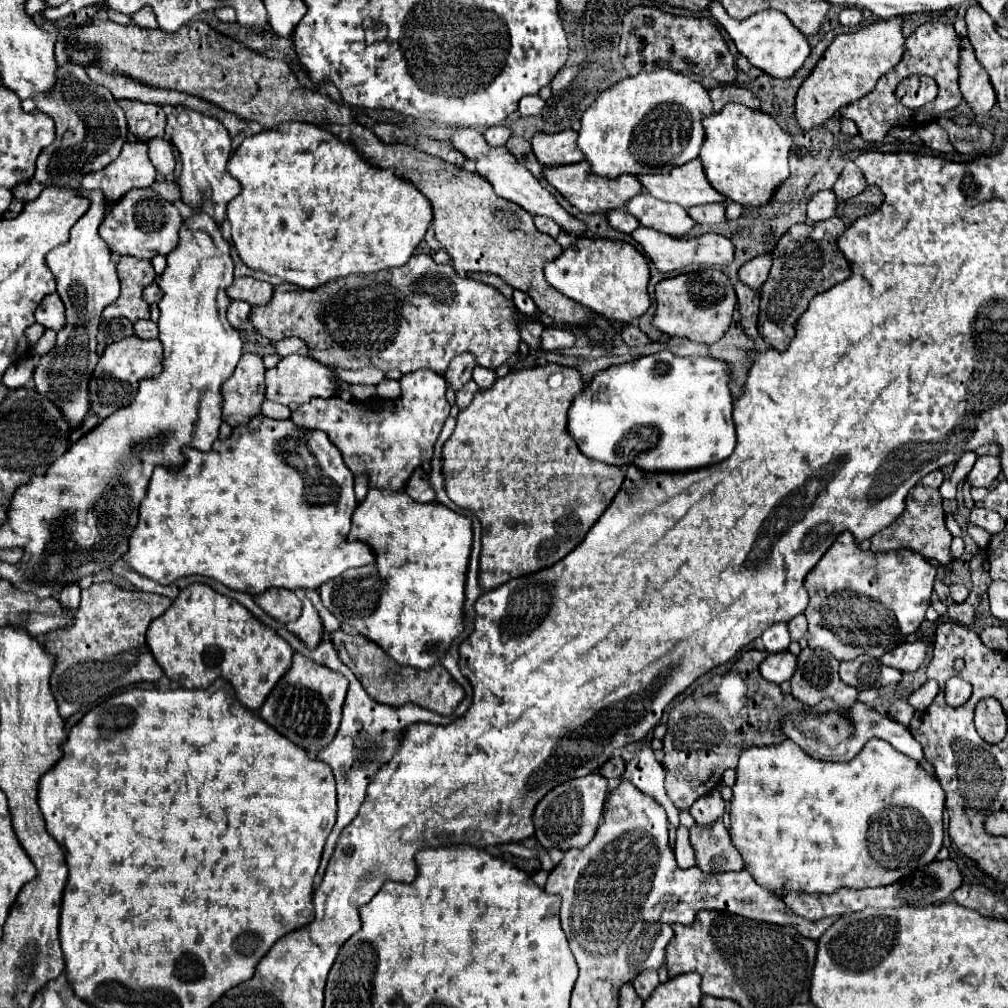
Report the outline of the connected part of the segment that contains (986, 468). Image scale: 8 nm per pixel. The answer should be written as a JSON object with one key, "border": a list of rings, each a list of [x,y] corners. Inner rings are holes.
{"border":[[[979,456],[971,472],[965,476],[965,482],[969,482],[971,488],[991,486],[999,474],[1001,474],[1001,462],[997,456]]]}

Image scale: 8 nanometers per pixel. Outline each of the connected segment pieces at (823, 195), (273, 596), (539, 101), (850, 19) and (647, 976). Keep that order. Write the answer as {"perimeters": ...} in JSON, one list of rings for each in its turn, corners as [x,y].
{"perimeters":[[[[825,190],[825,192],[817,192],[811,196],[809,206],[807,206],[807,218],[813,222],[825,220],[825,218],[833,218],[837,210],[837,196],[833,190]]],[[[269,588],[269,592],[263,592],[261,596],[255,596],[255,600],[275,620],[281,620],[281,624],[297,620],[301,616],[301,610],[303,610],[303,604],[295,596],[295,592],[283,590],[283,588]]],[[[537,94],[523,96],[519,102],[519,112],[521,112],[521,116],[533,116],[533,114],[539,114],[543,110],[543,106],[545,106],[545,100],[541,96],[537,96]]],[[[845,8],[841,14],[839,14],[839,22],[843,26],[859,26],[863,22],[863,12],[859,8]]],[[[645,970],[641,972],[641,976],[637,976],[633,980],[633,988],[637,990],[637,994],[647,1000],[651,996],[651,992],[655,990],[655,986],[659,984],[659,978],[657,978],[657,970]]]]}

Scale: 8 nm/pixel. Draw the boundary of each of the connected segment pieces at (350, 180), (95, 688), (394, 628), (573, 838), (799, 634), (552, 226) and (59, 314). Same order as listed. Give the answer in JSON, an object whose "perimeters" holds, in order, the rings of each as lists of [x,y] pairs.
{"perimeters":[[[[281,122],[279,126],[271,128],[271,130],[263,130],[255,136],[249,136],[241,142],[241,146],[235,150],[235,154],[231,156],[229,164],[229,174],[233,178],[237,178],[243,186],[243,190],[239,192],[239,196],[235,196],[229,204],[227,204],[227,220],[231,222],[231,234],[233,234],[233,244],[239,252],[239,258],[253,270],[261,270],[267,272],[271,276],[277,276],[285,282],[297,284],[299,288],[317,288],[321,284],[325,284],[331,278],[339,278],[339,276],[349,276],[349,274],[367,274],[367,272],[377,272],[383,268],[393,268],[393,266],[403,266],[415,252],[417,244],[423,240],[431,220],[433,220],[433,208],[429,204],[429,200],[417,190],[417,186],[413,186],[407,178],[401,178],[395,174],[393,168],[379,168],[379,166],[371,166],[357,150],[351,142],[343,142],[337,136],[333,136],[331,132],[323,130],[317,124],[307,124],[307,122]]],[[[113,582],[91,584],[87,590],[81,590],[81,604],[73,624],[53,630],[43,638],[43,648],[55,656],[51,692],[63,718],[119,688],[137,682],[157,682],[163,676],[161,666],[153,660],[153,652],[145,642],[145,632],[169,606],[171,600],[167,596],[125,590]]],[[[369,490],[367,498],[353,514],[349,536],[367,542],[375,550],[377,560],[371,566],[347,570],[325,582],[319,588],[323,604],[341,620],[341,624],[351,626],[361,636],[381,644],[381,648],[401,666],[427,670],[441,662],[449,652],[451,642],[465,628],[465,580],[473,544],[471,518],[461,516],[439,502],[415,502],[405,492],[393,496],[393,492]]],[[[597,772],[587,774],[583,778],[567,780],[561,786],[547,792],[533,810],[533,824],[535,824],[535,838],[543,848],[583,848],[595,836],[599,822],[603,818],[603,808],[607,800],[607,780],[601,778]]],[[[801,614],[801,616],[795,616],[793,620],[789,620],[789,634],[791,634],[791,640],[799,642],[807,632],[807,618]]],[[[535,216],[535,228],[543,234],[549,234],[551,238],[557,238],[561,232],[561,226],[557,226],[553,220],[549,220],[545,216]]],[[[57,292],[45,296],[45,300],[41,302],[41,308],[37,308],[35,312],[35,320],[39,324],[43,324],[45,328],[51,330],[61,330],[65,324],[65,308],[61,298],[57,296]]]]}

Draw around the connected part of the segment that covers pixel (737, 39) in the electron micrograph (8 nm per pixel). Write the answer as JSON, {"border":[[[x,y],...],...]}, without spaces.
{"border":[[[718,1],[710,3],[710,13],[731,36],[731,40],[735,42],[737,50],[757,68],[761,68],[763,72],[777,76],[777,78],[789,78],[797,72],[797,68],[801,68],[801,64],[807,60],[809,56],[809,42],[807,38],[791,24],[791,20],[777,12],[777,10],[763,10],[751,16],[751,22],[737,22],[735,18],[731,18],[725,8]]]}

